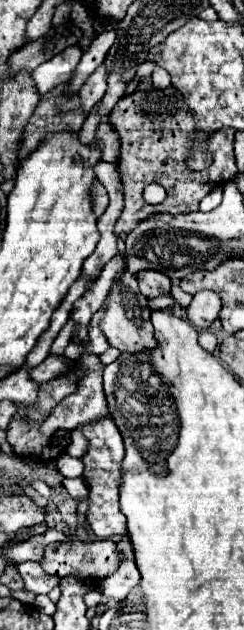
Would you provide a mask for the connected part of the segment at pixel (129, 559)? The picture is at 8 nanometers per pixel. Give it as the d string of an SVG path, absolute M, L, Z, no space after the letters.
M122 536L118 540L118 550L122 550L122 562L118 564L118 570L110 574L110 578L104 578L100 582L102 594L108 598L114 598L116 602L124 600L128 592L140 582L140 572L134 562L134 548L128 536Z

